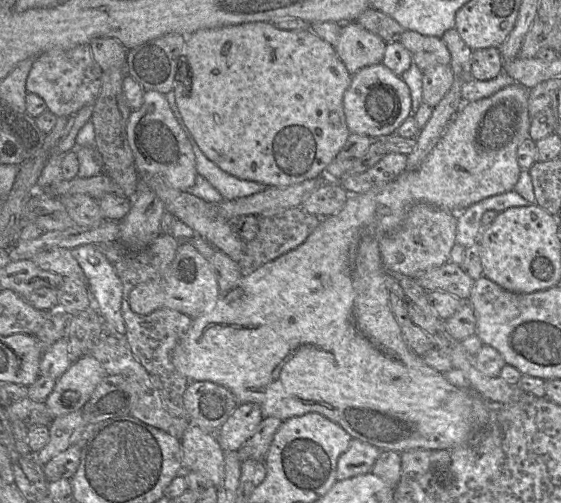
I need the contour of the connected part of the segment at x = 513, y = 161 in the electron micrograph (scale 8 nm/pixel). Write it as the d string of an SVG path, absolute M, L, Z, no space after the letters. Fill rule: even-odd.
M519 83L509 85L490 97L466 102L447 124L440 140L415 170L405 170L394 180L361 194L350 194L344 206L336 213L321 219L319 225L296 248L275 260L265 263L251 273L244 273L239 287L221 295L216 305L206 313L193 318L188 331L175 346L171 360L175 369L189 382L211 381L228 388L239 404L256 403L264 418L276 417L282 421L317 412L339 424L352 438L369 443L381 450L402 453L412 449L447 450L465 443L473 430L472 388L459 388L450 384L442 373L428 366L421 356L411 351L401 333L400 326L389 305L389 290L385 284L384 266L379 241L396 231L404 222L408 210L416 203L425 202L437 208L459 213L485 198L512 191L519 180L521 168L517 162L517 149L529 137L532 117L528 109L529 89Z

